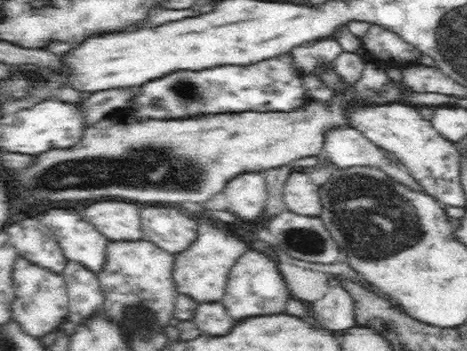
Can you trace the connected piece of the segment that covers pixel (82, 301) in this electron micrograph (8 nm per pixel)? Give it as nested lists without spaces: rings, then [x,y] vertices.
[[[66,258],[61,277],[66,282],[68,294],[68,319],[74,323],[82,323],[96,311],[103,311],[104,292],[97,277],[97,273],[90,271],[81,263],[70,262]]]

